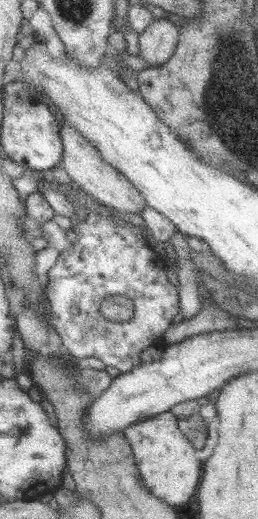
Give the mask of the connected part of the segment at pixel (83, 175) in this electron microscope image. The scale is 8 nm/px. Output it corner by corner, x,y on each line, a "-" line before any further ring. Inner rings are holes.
64,118
60,121
62,124
59,125
58,135
63,149
61,162
71,184
118,211
139,214
146,205
138,190
118,170
106,163
95,147
92,147
88,140
84,139

